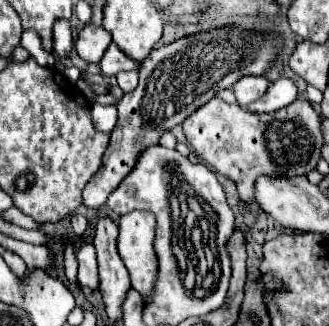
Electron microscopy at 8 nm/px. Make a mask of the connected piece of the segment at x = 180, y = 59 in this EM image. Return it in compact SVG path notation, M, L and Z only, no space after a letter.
M238 25L212 27L194 35L180 37L168 45L156 47L146 61L142 61L138 87L118 101L118 123L112 131L110 145L102 157L102 167L88 181L82 191L86 207L98 209L106 203L110 191L130 173L136 157L150 145L158 143L158 137L180 125L190 115L190 89L230 89L244 75L266 75L278 61L284 49L282 33L262 33L242 29Z

